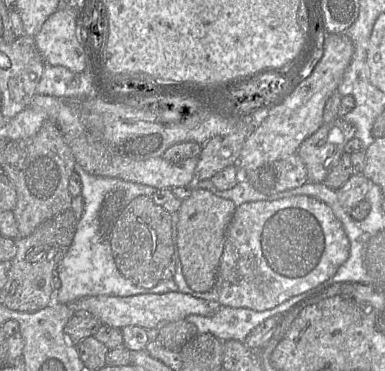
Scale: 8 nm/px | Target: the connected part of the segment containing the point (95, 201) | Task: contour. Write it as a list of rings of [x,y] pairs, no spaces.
[[[77,163],[74,166],[74,172],[81,178],[81,196],[84,199],[84,212],[78,220],[73,241],[57,268],[61,286],[54,296],[54,301],[60,304],[68,304],[85,296],[109,295],[126,297],[138,294],[161,294],[178,291],[174,279],[161,280],[152,288],[143,288],[134,285],[130,280],[125,278],[115,264],[110,241],[102,235],[101,231],[100,211],[105,196],[109,192],[122,192],[124,194],[125,208],[138,196],[152,196],[157,188],[124,181],[119,178],[91,175]]]

